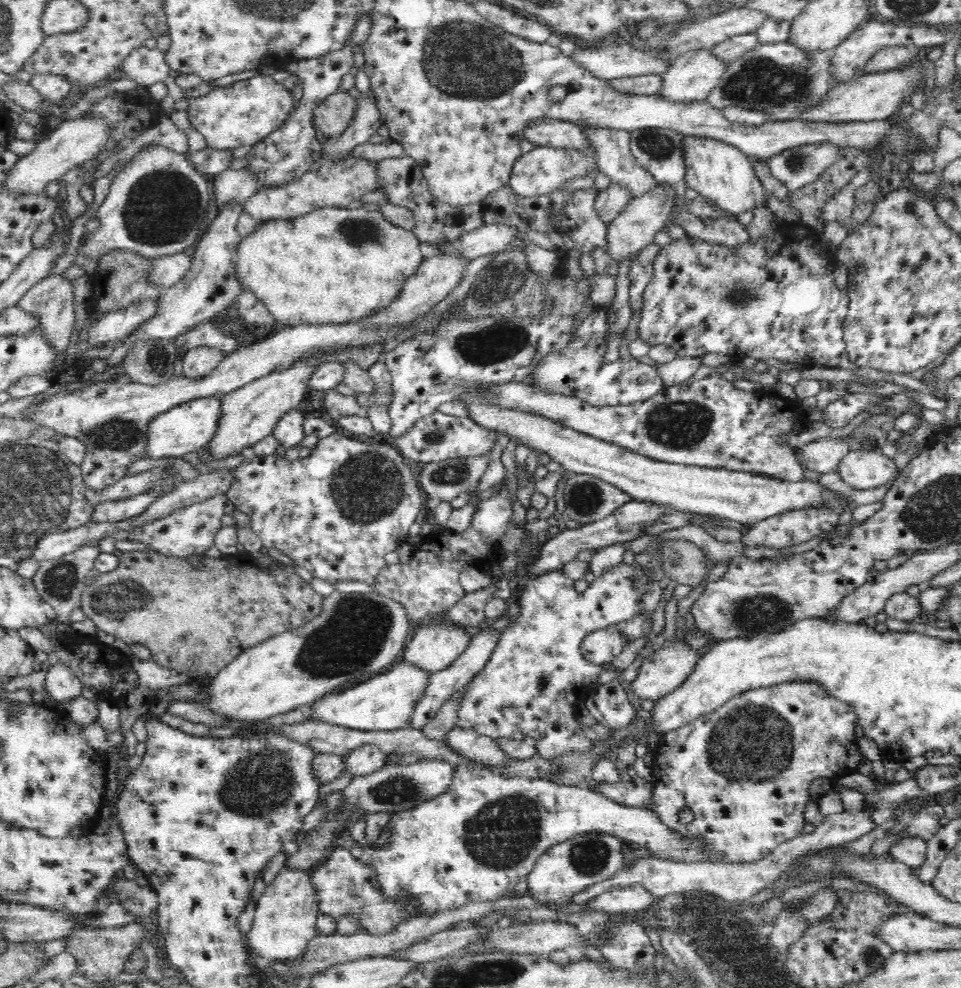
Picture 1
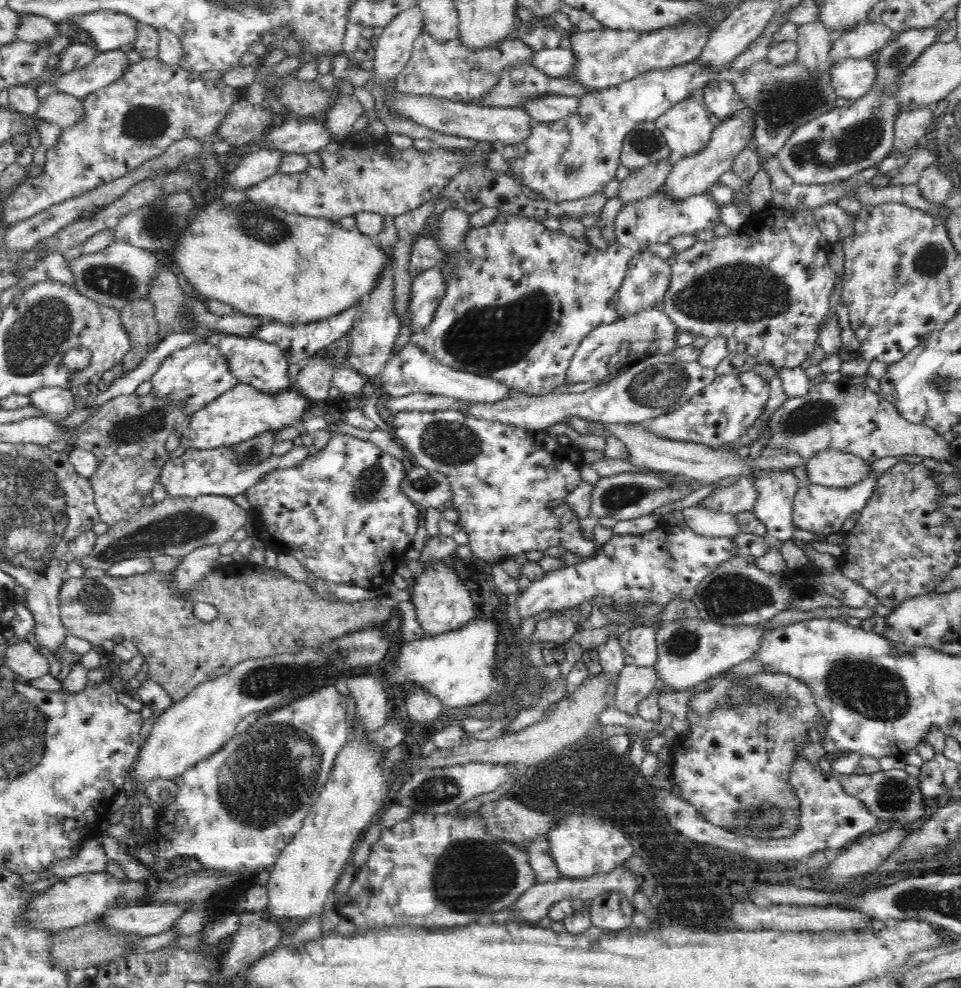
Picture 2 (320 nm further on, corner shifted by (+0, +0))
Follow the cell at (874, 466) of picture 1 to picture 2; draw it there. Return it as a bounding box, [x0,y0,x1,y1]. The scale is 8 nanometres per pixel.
[805,449,873,488]

